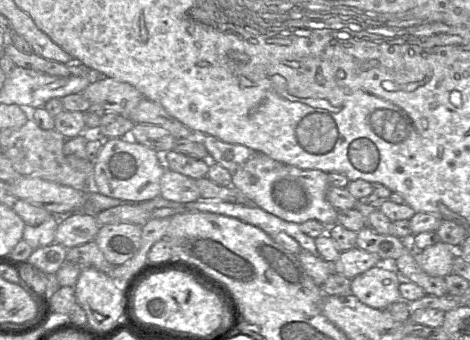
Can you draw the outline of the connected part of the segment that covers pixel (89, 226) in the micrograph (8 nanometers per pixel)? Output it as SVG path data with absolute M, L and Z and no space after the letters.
M71 213L58 217L55 242L66 248L93 241L100 228L94 214Z

